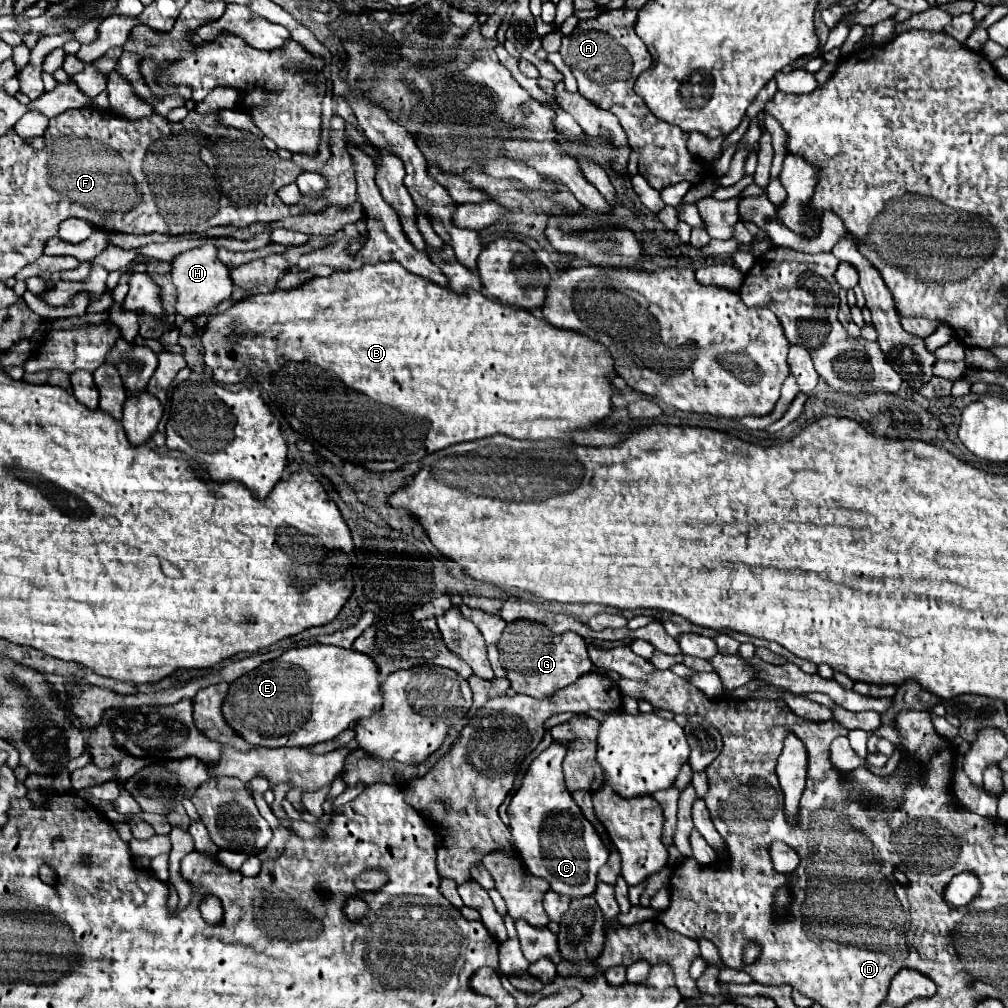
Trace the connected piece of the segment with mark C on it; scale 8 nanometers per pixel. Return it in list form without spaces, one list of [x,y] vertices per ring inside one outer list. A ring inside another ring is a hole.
[[[552,742],[538,758],[532,760],[520,788],[508,804],[508,816],[516,850],[520,852],[526,868],[534,876],[548,880],[554,892],[580,898],[596,890],[596,874],[598,868],[608,860],[608,848],[600,840],[594,826],[584,818],[564,784],[564,756],[564,744]]]

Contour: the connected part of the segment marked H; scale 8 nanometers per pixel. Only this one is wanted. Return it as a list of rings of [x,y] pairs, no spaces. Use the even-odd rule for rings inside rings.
[[[204,244],[200,248],[188,250],[178,254],[172,260],[172,282],[178,290],[178,302],[176,302],[176,312],[182,314],[184,318],[196,318],[200,314],[206,314],[220,302],[232,296],[234,282],[230,278],[230,270],[226,264],[218,260],[218,250],[212,244]]]

